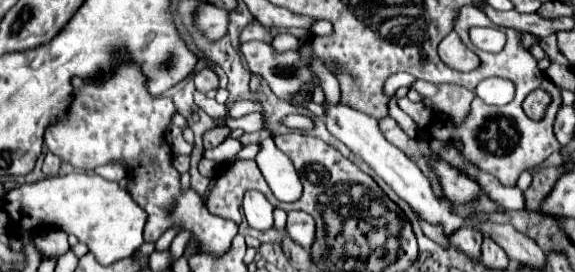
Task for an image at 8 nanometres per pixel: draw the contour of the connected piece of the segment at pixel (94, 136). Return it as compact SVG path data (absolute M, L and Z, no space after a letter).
M118 65L114 75L102 87L86 85L82 79L74 79L72 83L76 87L76 99L68 117L48 127L48 135L44 139L46 147L62 161L82 171L122 161L128 177L132 179L128 189L136 203L140 203L148 213L144 229L146 241L156 241L168 227L180 225L182 229L190 229L192 237L202 241L202 253L222 255L236 237L238 225L210 215L194 189L184 193L180 191L180 173L172 165L172 151L164 139L170 117L176 113L172 99L148 95L144 85L146 79L136 65Z

